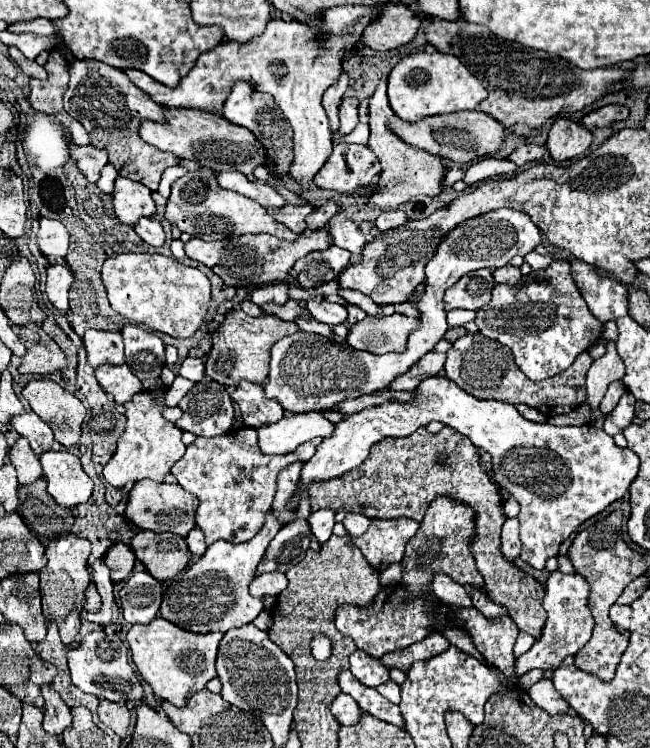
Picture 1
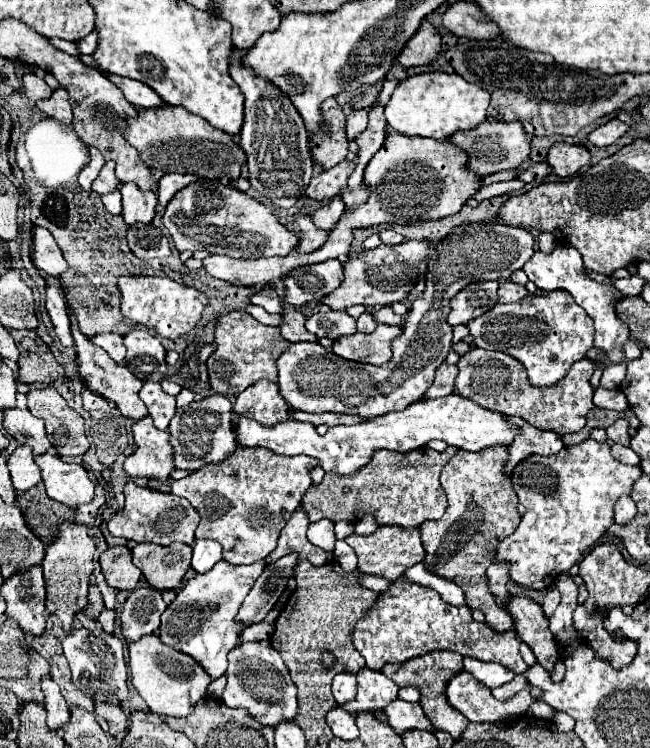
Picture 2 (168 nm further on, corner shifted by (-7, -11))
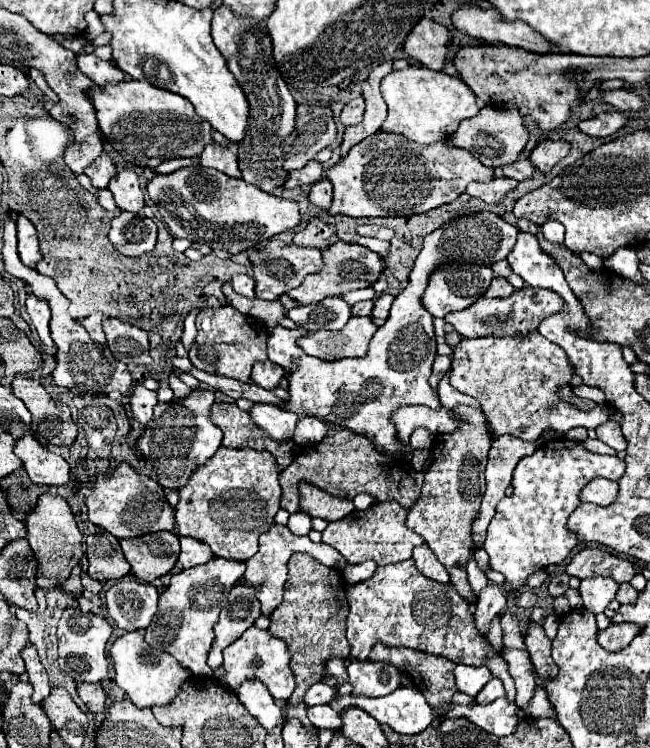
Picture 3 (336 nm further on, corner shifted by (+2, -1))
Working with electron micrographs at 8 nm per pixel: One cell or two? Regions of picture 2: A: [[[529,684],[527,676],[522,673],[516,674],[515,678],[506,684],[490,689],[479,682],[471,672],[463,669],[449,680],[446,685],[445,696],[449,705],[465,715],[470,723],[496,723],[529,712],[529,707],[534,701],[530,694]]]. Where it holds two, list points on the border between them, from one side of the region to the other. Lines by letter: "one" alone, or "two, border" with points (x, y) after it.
A: two, border (529, 687), (525, 687), (503, 700), (495, 698), (491, 693), (492, 689)

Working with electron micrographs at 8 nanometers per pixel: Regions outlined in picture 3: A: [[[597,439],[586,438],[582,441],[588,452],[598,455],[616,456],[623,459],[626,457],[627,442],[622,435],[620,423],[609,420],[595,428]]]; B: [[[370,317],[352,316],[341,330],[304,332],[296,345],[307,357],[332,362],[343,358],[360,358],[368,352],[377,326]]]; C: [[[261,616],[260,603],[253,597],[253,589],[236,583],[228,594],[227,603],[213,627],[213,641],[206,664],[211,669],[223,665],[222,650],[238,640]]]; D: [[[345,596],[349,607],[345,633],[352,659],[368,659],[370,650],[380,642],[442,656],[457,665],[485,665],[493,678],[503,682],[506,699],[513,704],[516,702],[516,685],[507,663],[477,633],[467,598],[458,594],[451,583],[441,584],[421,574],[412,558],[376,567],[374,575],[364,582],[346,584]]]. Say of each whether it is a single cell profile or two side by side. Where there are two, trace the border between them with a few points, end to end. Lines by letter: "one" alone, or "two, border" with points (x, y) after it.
A: two, border (597, 439), (618, 451), (624, 451)
B: one
C: one
D: one

